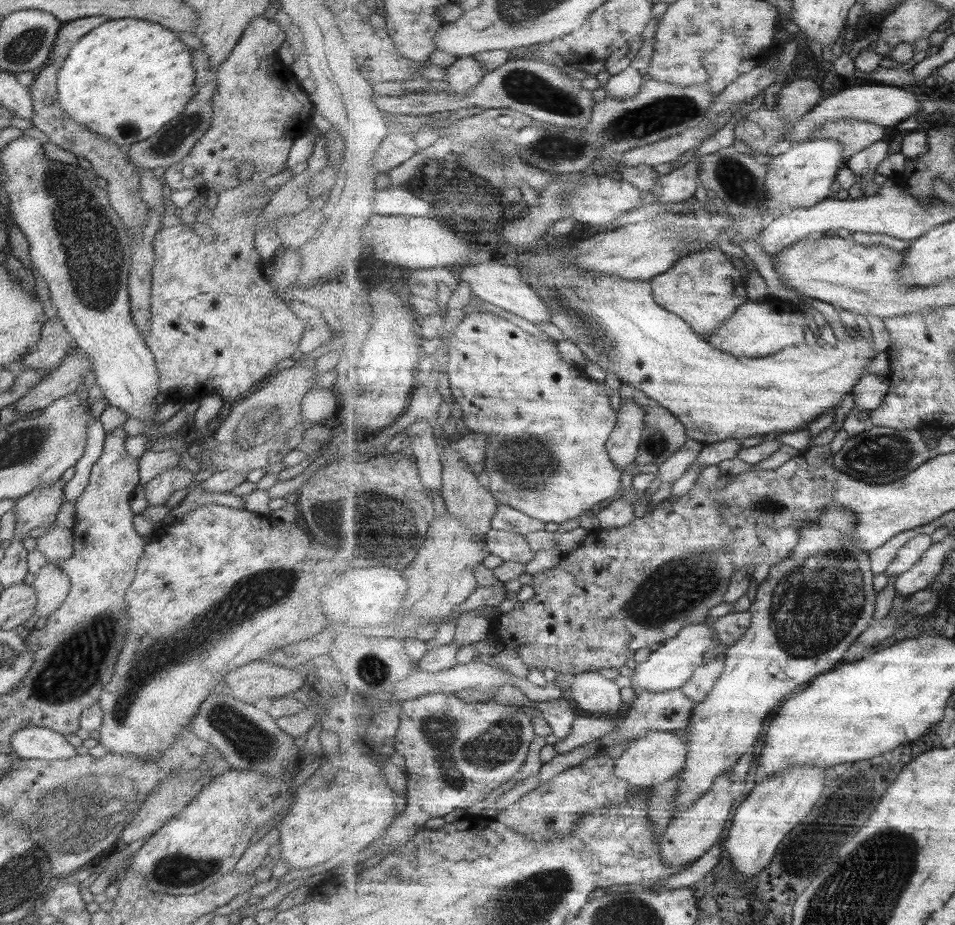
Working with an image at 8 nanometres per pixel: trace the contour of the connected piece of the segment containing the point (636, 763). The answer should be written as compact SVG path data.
M652 731L646 736L634 739L628 749L618 758L617 775L630 781L634 789L654 787L680 775L689 763L689 738L686 734L673 731Z

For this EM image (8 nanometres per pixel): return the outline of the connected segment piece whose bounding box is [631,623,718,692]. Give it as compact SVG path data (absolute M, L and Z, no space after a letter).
M694 624L684 628L680 635L671 638L664 645L653 649L646 662L638 664L635 675L631 677L633 688L642 687L642 690L664 692L680 690L693 678L696 671L704 666L704 654L717 648L715 636L718 634L714 627L704 624Z

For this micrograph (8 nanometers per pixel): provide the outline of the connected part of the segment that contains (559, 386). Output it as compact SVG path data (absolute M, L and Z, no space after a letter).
M492 312L468 314L451 338L451 363L448 366L447 374L457 402L462 406L468 431L486 433L491 436L486 472L491 480L490 489L501 504L512 506L532 518L544 520L553 526L554 524L564 524L572 518L584 515L596 504L605 504L606 501L615 500L616 494L620 492L620 484L622 484L622 470L618 468L613 457L610 456L608 444L610 437L617 430L619 413L616 413L612 402L610 402L608 386L590 379L584 368L568 365L560 355L557 342L544 341L540 337L528 333L528 328L521 328L518 323Z

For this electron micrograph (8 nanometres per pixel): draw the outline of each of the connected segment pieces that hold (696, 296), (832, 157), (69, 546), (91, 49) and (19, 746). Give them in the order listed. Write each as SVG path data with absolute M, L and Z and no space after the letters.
M719 248L700 250L679 260L666 274L653 278L657 301L683 316L700 334L714 336L750 299L746 292L746 275L742 274L728 253Z
M832 137L827 139L814 139L802 145L798 143L791 149L776 158L769 165L769 196L765 204L764 214L766 219L776 220L786 212L787 208L797 209L811 207L821 203L835 194L832 186L847 165L844 158L844 146L839 140Z
M50 524L48 532L37 538L37 550L46 558L46 564L56 565L70 558L74 552L72 529Z
M103 19L99 20L97 25L90 32L87 32L82 38L79 38L79 41L71 48L64 64L61 65L60 73L58 73L56 90L58 90L58 102L60 102L62 110L66 112L66 116L68 116L70 120L74 120L76 124L89 128L88 130L90 130L90 132L94 132L94 134L98 134L98 136L102 136L102 138L106 138L106 140L112 140L114 144L118 144L118 146L127 149L128 146L136 142L150 138L150 136L158 132L164 124L178 117L178 115L186 109L186 105L188 105L188 102L194 97L194 94L198 90L195 86L195 80L195 70L194 66L192 66L192 49L180 40L176 31L146 19Z
M31 726L15 731L10 741L13 751L22 759L58 760L77 755L76 747L53 728Z

